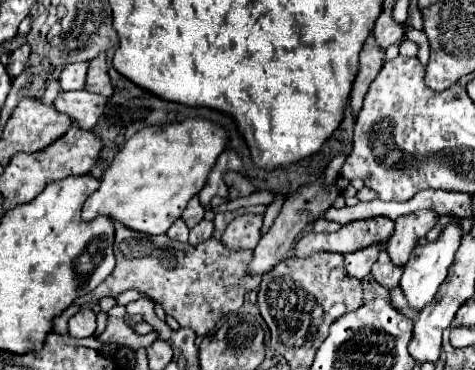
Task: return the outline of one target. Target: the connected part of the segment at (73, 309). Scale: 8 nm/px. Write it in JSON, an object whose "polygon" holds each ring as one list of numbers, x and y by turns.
{"polygon":[[72,304,68,307,61,315,57,316,53,325,56,330,61,335,65,335,68,333,68,320,73,317,80,310,80,306]]}

